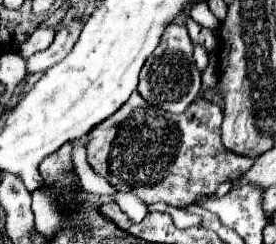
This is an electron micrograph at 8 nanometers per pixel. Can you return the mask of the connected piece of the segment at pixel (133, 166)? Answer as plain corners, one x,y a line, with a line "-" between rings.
138,92
88,134
88,164
120,192
132,192
146,204
166,202
176,208
216,194
222,182
234,182
252,164
252,158
228,152
220,140
220,106
196,98
186,112
172,114
148,104

